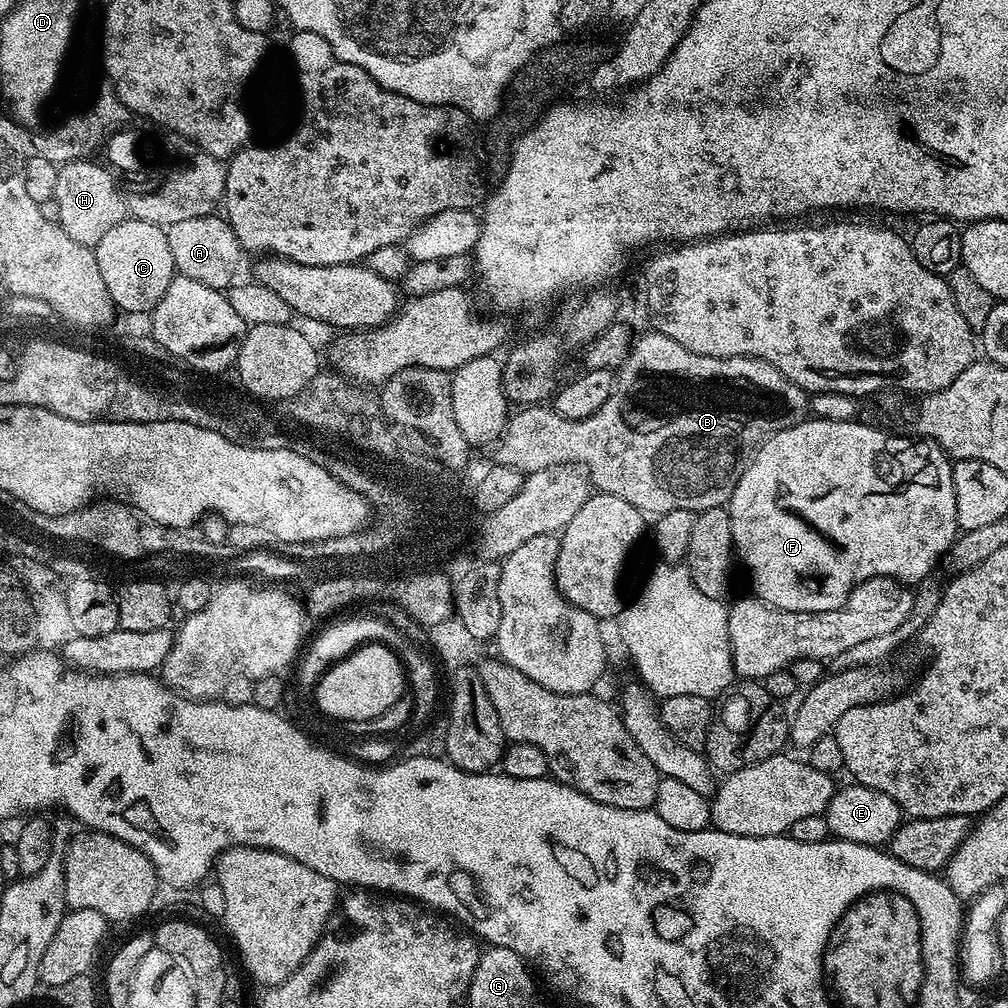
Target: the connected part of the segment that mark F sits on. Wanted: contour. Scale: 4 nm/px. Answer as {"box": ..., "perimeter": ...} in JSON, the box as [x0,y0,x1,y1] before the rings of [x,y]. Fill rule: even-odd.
{"box":[727,418,956,612],"perimeter":[[[805,418],[801,424],[790,426],[786,430],[769,436],[744,466],[744,473],[734,486],[734,494],[728,499],[727,509],[732,527],[732,543],[735,555],[748,567],[748,576],[752,579],[751,591],[770,606],[790,610],[791,612],[829,612],[845,607],[849,603],[848,595],[855,584],[863,580],[872,580],[875,576],[893,576],[896,580],[917,582],[924,575],[930,575],[935,564],[956,543],[956,503],[954,502],[954,478],[952,477],[953,461],[947,452],[938,444],[927,438],[908,436],[891,436],[880,428],[871,428],[856,420],[830,422]]]}

